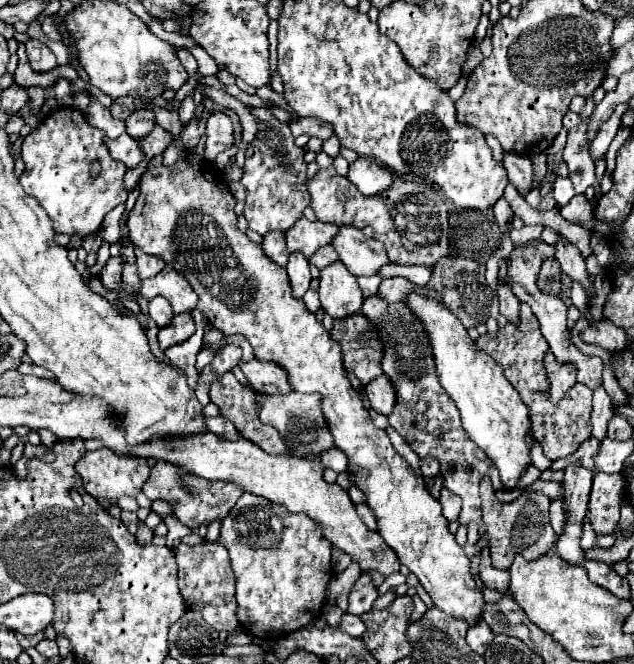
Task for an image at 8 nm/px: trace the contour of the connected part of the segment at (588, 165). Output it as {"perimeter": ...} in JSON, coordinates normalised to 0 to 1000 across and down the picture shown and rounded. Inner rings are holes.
{"perimeter":[[[927,146],[924,161],[915,170],[918,188],[896,197],[896,212],[893,212],[890,227],[886,227],[886,236],[890,236],[896,258],[899,258],[899,267],[905,267],[909,291],[921,291],[927,282],[934,282],[940,276],[937,242],[931,239],[931,230],[924,221],[924,179],[934,167],[937,167],[937,155]]]}

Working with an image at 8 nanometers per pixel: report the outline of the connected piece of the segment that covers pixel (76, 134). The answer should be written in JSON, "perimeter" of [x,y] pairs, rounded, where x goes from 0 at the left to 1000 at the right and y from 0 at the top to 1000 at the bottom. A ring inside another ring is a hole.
{"perimeter":[[[91,164],[79,170],[60,194],[38,206],[35,239],[41,245],[32,276],[38,288],[60,300],[66,315],[82,330],[88,351],[104,354],[148,354],[158,348],[158,339],[170,318],[183,309],[199,306],[196,261],[202,252],[174,236],[164,215],[164,197],[145,191],[123,164]],[[155,239],[161,245],[161,261],[155,267],[139,264],[139,245]]]}

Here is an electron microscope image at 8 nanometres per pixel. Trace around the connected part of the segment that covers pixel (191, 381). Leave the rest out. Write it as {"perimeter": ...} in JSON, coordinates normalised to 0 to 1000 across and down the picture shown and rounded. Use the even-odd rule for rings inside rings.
{"perimeter":[[[312,486],[312,495],[300,511],[262,526],[262,541],[271,544],[271,550],[284,550],[284,556],[290,556],[290,562],[297,568],[297,580],[303,580],[303,583],[309,583],[309,574],[312,574],[309,535],[319,526],[319,505],[322,505],[322,495]]]}

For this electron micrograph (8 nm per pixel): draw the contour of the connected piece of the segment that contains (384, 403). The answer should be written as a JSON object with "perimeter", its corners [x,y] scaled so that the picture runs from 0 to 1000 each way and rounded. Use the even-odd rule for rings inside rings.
{"perimeter":[[[599,565],[590,574],[584,574],[574,583],[574,589],[577,589],[577,598],[580,598],[587,616],[593,616],[603,625],[618,622],[618,616],[625,610],[625,586],[609,565]]]}

